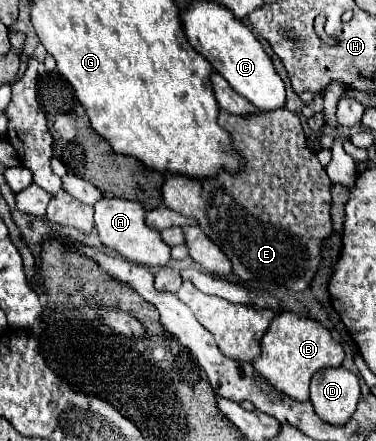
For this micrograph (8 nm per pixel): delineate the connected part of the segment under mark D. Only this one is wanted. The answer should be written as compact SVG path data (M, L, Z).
M345 367L319 369L311 379L311 403L315 413L331 425L345 425L355 413L359 397L359 379Z

